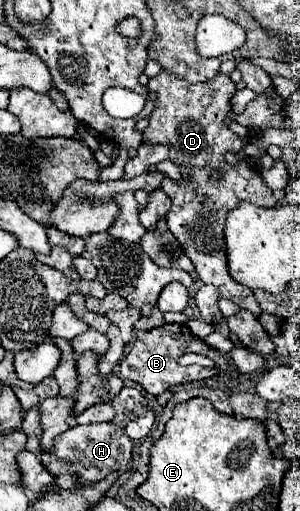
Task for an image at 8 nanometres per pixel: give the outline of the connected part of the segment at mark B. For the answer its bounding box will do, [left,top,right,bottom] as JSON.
[118,324,228,396]

